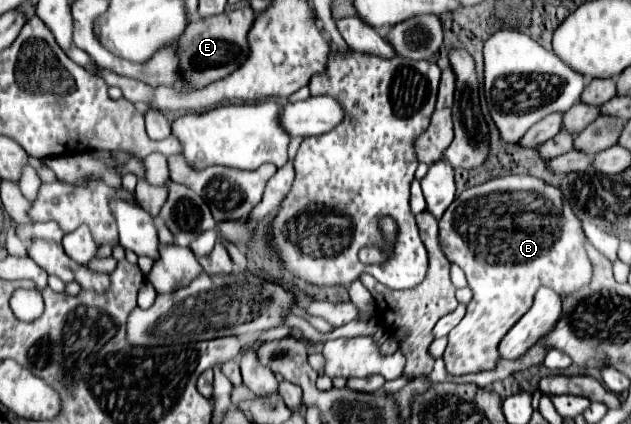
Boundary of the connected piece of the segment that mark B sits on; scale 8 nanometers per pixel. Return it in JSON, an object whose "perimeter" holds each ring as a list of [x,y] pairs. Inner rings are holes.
{"perimeter":[[[511,174],[465,190],[453,200],[453,204],[445,210],[443,218],[439,220],[439,240],[449,262],[459,264],[463,268],[469,288],[473,290],[473,300],[467,304],[467,314],[449,332],[449,344],[443,354],[447,370],[455,376],[493,370],[493,366],[499,360],[497,346],[501,338],[531,308],[533,296],[539,286],[549,286],[557,294],[567,294],[585,284],[591,274],[591,262],[583,248],[585,234],[581,230],[581,222],[575,218],[571,206],[563,202],[559,188],[549,186],[533,176]],[[493,204],[497,204],[497,234],[493,234],[497,236],[497,254],[491,254],[491,234],[487,226],[487,210],[495,208]]]}

